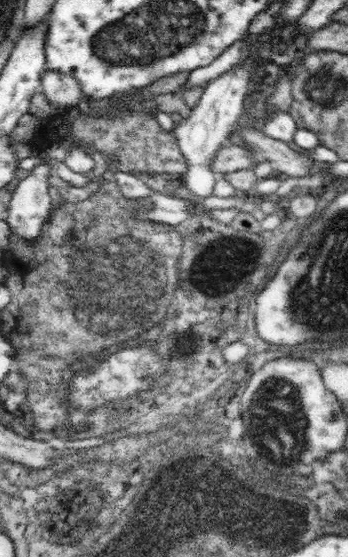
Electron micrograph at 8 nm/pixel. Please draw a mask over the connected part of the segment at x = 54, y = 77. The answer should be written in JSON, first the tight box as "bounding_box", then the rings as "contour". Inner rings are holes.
{"bounding_box":[41,70,83,113],"contour":[[[46,70],[41,76],[41,85],[47,102],[59,106],[60,113],[76,107],[83,96],[78,81],[71,74]]]}

